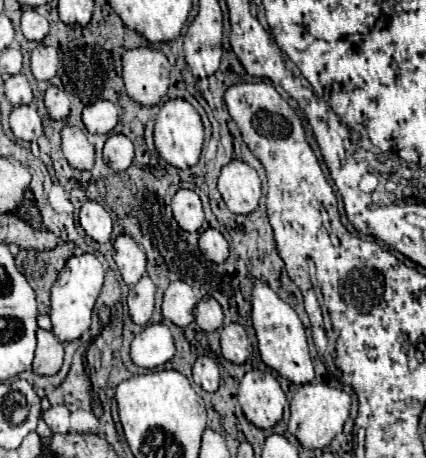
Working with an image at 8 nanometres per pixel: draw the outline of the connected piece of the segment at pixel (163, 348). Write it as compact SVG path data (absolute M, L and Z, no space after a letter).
M148 324L130 346L130 356L140 368L156 368L172 360L174 336L166 324Z

